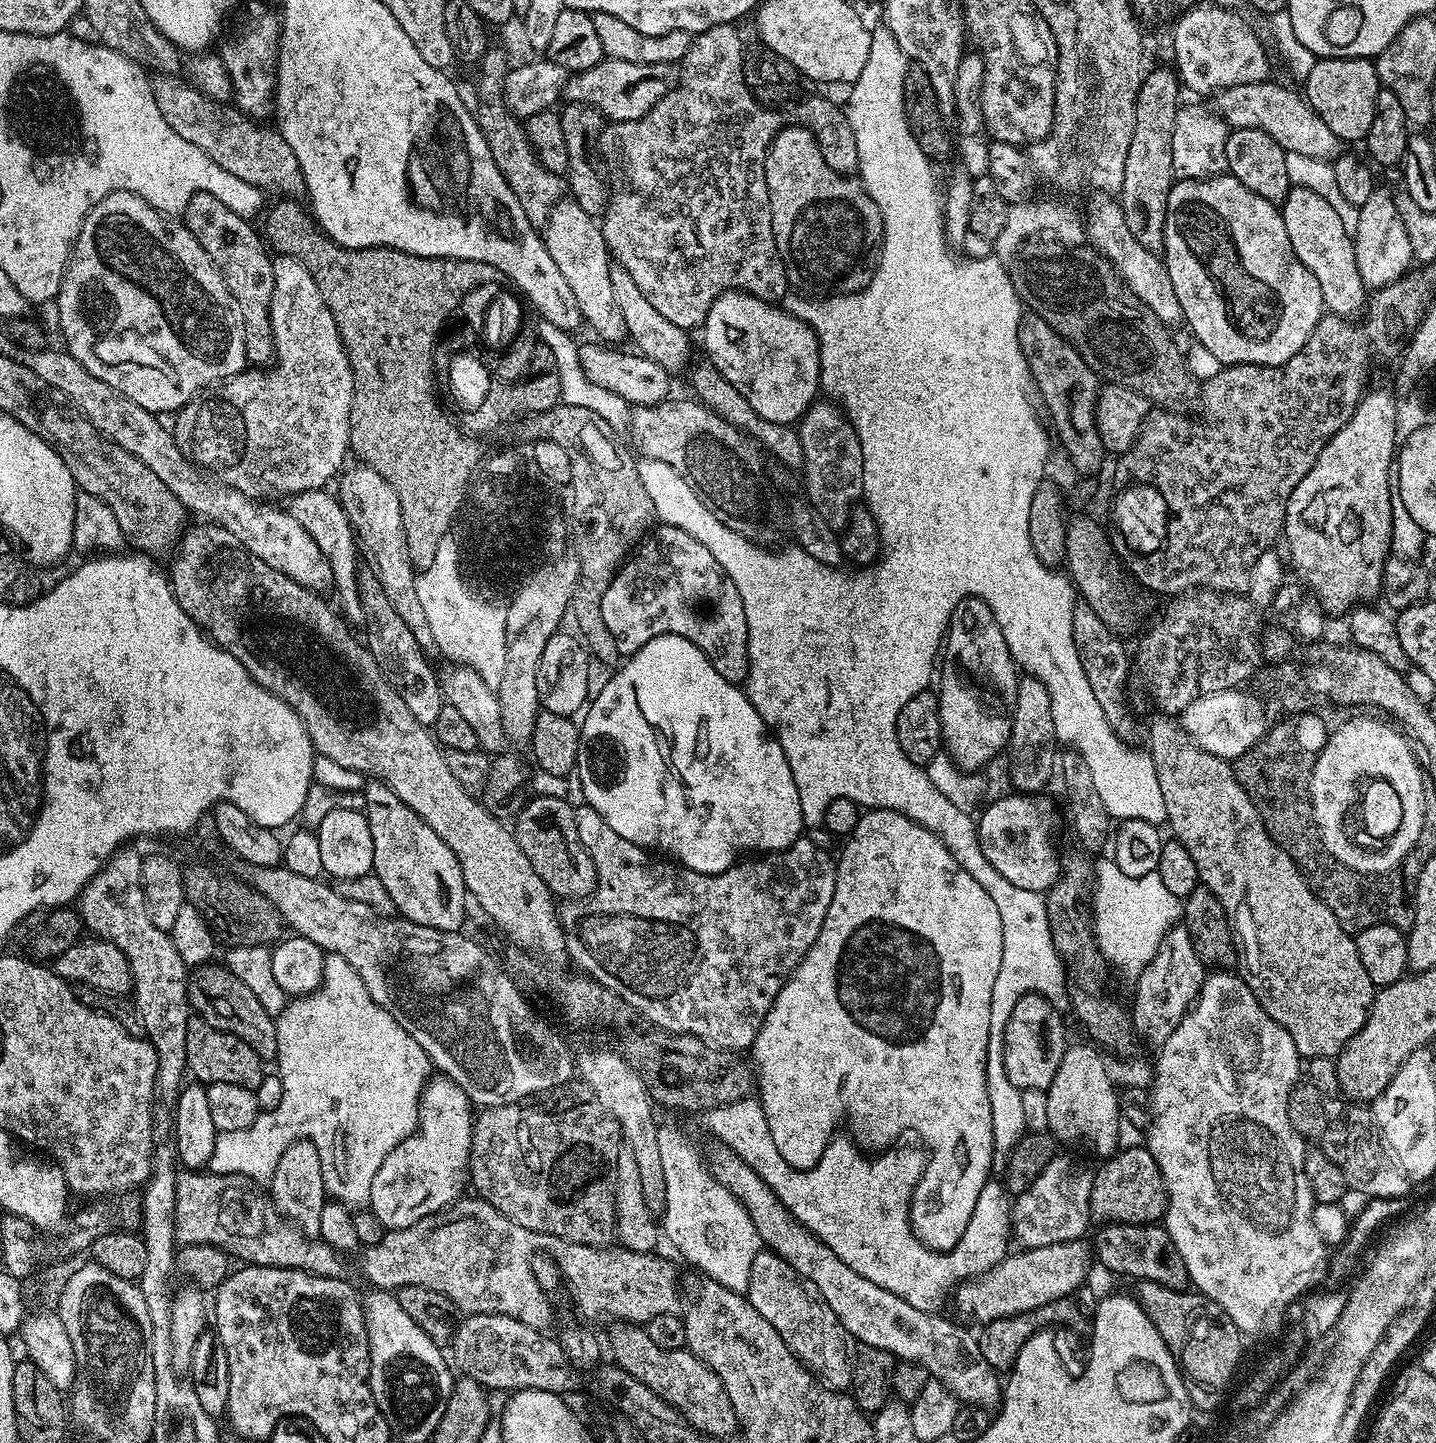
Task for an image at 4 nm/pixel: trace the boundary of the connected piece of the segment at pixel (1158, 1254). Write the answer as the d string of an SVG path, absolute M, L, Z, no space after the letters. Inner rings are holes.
M1159 1223L1105 1224L1099 1230L1100 1237L1094 1243L1094 1252L1102 1267L1120 1276L1132 1276L1133 1281L1149 1280L1181 1290L1189 1287L1186 1262L1182 1262L1182 1254L1178 1254L1170 1234Z

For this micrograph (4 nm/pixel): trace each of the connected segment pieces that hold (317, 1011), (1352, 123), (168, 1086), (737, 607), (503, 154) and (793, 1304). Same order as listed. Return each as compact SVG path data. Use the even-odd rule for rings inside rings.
M327 953L324 957L322 972L324 980L316 991L308 996L289 999L284 1013L275 1017L278 1030L278 1050L274 1057L274 1063L278 1066L276 1068L282 1080L282 1102L279 1103L277 1109L269 1112L261 1111L260 1115L256 1117L256 1121L246 1130L230 1130L219 1133L214 1142L214 1154L210 1168L211 1171L218 1174L248 1176L257 1182L268 1182L271 1181L272 1171L278 1166L278 1158L282 1158L282 1154L286 1154L286 1150L292 1143L296 1140L309 1140L314 1142L314 1146L318 1150L318 1158L322 1162L322 1182L325 1193L333 1201L344 1204L349 1210L364 1210L370 1205L370 1186L374 1186L374 1174L378 1174L378 1166L382 1166L382 1162L386 1162L386 1154L390 1154L390 1150L394 1150L394 1146L398 1146L403 1140L410 1138L420 1124L420 1096L424 1093L424 1086L433 1075L434 1069L426 1050L422 1050L422 1046L418 1046L418 1042L414 1042L414 1038L410 1038L410 1034L406 1034L406 1030L402 1030L402 1026L398 1026L398 1022L392 1015L386 1010L382 1010L382 1006L378 1006L378 1002L374 1002L374 998L370 998L370 990L366 990L362 978L358 978L358 970L354 970L354 966L350 966L350 962L346 962L346 958L342 958L342 954Z
M1326 56L1317 59L1314 70L1310 70L1306 81L1306 99L1311 104L1312 109L1334 130L1334 134L1341 142L1348 140L1363 141L1370 130L1370 122L1374 122L1374 110L1378 102L1378 94L1382 90L1382 85L1376 73L1375 63L1371 59L1362 56Z
M122 846L104 863L100 873L80 893L78 911L85 929L93 937L109 940L126 954L132 971L131 995L136 996L134 1012L138 1020L140 1016L143 1035L158 1054L156 1096L172 1102L182 1087L188 1066L186 1026L190 1019L190 968L184 964L169 933L154 926L143 882L144 856L132 847L136 846Z
M665 524L657 527L636 548L634 555L625 561L606 590L606 596L602 599L602 617L607 629L617 639L618 650L622 654L636 652L646 646L650 638L674 634L694 642L694 646L704 651L722 678L737 686L748 679L748 623L742 598L714 555L684 530Z
M489 50L479 62L478 68L484 71L480 76L480 96L488 104L482 105L478 110L475 109L474 115L490 146L490 154L498 170L506 178L510 190L514 190L518 202L522 202L522 210L526 210L530 222L537 226L547 225L553 204L559 204L565 199L565 177L556 176L550 170L546 170L546 166L536 156L534 146L528 137L528 129L522 123L521 117L512 113L502 102L504 80L510 69L507 58L500 52Z
M761 1250L757 1252L754 1262L750 1266L750 1282L746 1295L750 1306L754 1306L754 1310L758 1310L758 1314L762 1314L762 1318L766 1318L766 1322L770 1322L770 1326L774 1326L774 1330L778 1330L778 1334L786 1342L788 1349L827 1387L833 1390L844 1390L851 1385L854 1352L851 1347L848 1349L850 1337L840 1319L834 1314L834 1310L830 1310L826 1298L822 1298L818 1286L814 1286L814 1282L802 1278L802 1274L798 1274L798 1270L794 1270L775 1252Z

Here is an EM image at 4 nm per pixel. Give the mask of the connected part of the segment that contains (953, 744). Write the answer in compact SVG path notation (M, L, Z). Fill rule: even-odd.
M972 598L959 609L958 618L953 619L946 643L942 648L942 667L938 672L938 695L940 698L940 721L942 722L943 747L952 761L966 773L975 773L984 768L1000 751L1009 747L1012 739L1012 717L1010 702L1016 699L1018 669L1012 661L1006 638L993 620L988 606Z

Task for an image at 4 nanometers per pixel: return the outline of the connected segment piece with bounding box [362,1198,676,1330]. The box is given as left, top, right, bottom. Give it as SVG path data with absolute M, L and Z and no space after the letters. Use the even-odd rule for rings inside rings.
M461 1198L455 1204L451 1204L445 1208L443 1212L436 1212L432 1216L422 1218L418 1222L414 1222L414 1226L406 1226L405 1228L393 1228L385 1231L382 1242L378 1242L373 1248L364 1248L364 1276L369 1280L373 1289L395 1290L402 1286L426 1286L430 1290L438 1290L438 1294L446 1294L446 1298L450 1298L450 1302L454 1302L457 1310L464 1314L502 1314L510 1318L520 1319L526 1326L536 1329L547 1329L547 1324L552 1320L552 1304L548 1301L549 1293L538 1284L536 1277L537 1269L532 1266L532 1255L535 1252L549 1252L550 1257L554 1258L555 1263L559 1265L563 1283L568 1284L568 1288L572 1291L572 1300L580 1307L580 1312L590 1319L596 1320L599 1316L617 1316L617 1321L631 1322L633 1325L644 1326L648 1321L653 1320L655 1316L663 1316L671 1313L672 1299L676 1296L676 1268L671 1262L658 1256L656 1252L634 1252L628 1248L623 1248L619 1244L615 1246L597 1246L590 1244L570 1244L567 1240L558 1238L557 1236L547 1236L544 1232L527 1232L522 1226L518 1226L514 1222L510 1222L510 1218L506 1218L498 1210L494 1210L494 1206L490 1206L490 1202L479 1198Z

